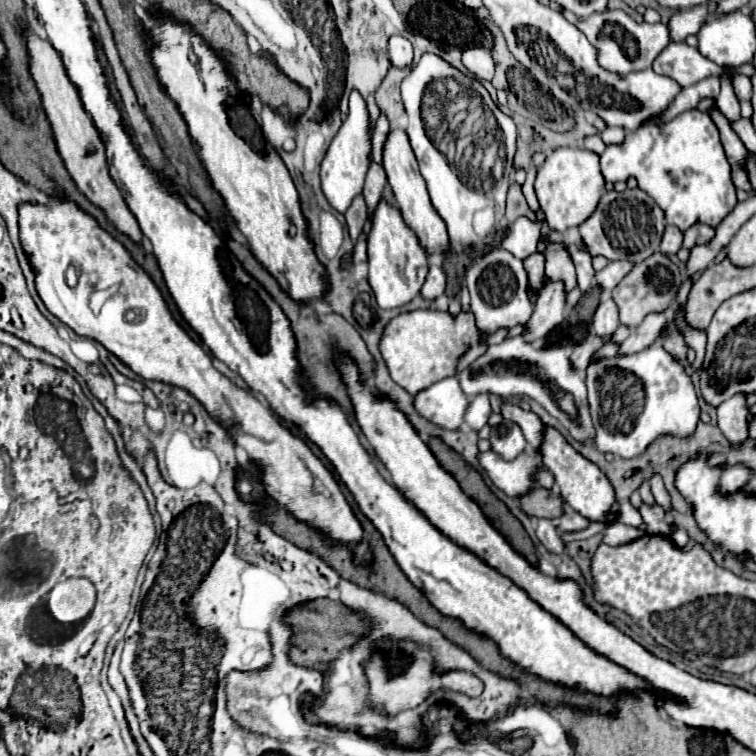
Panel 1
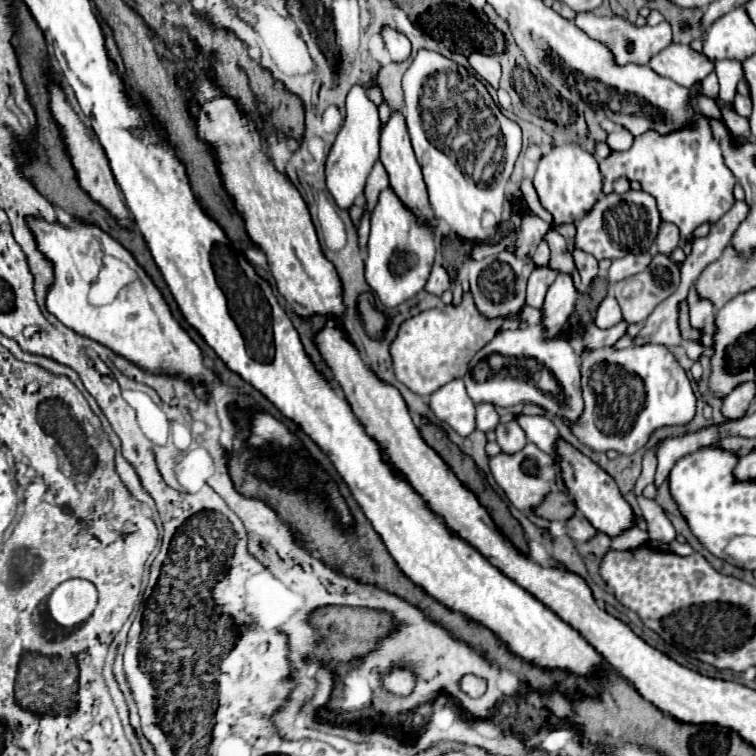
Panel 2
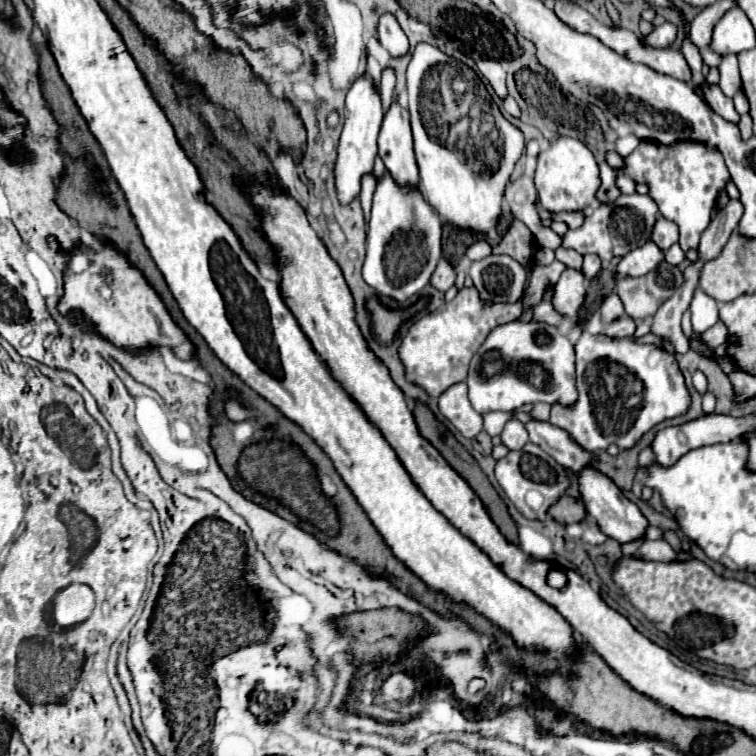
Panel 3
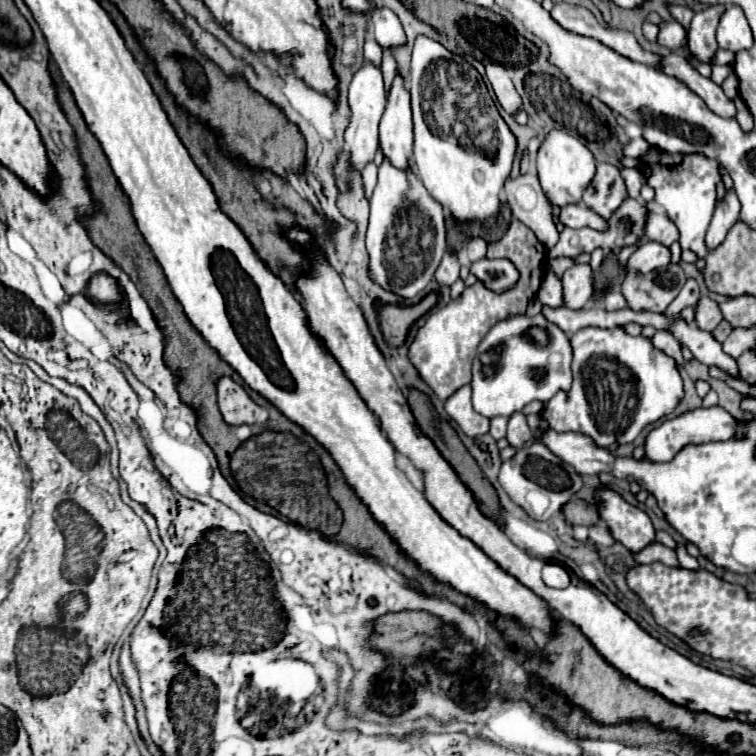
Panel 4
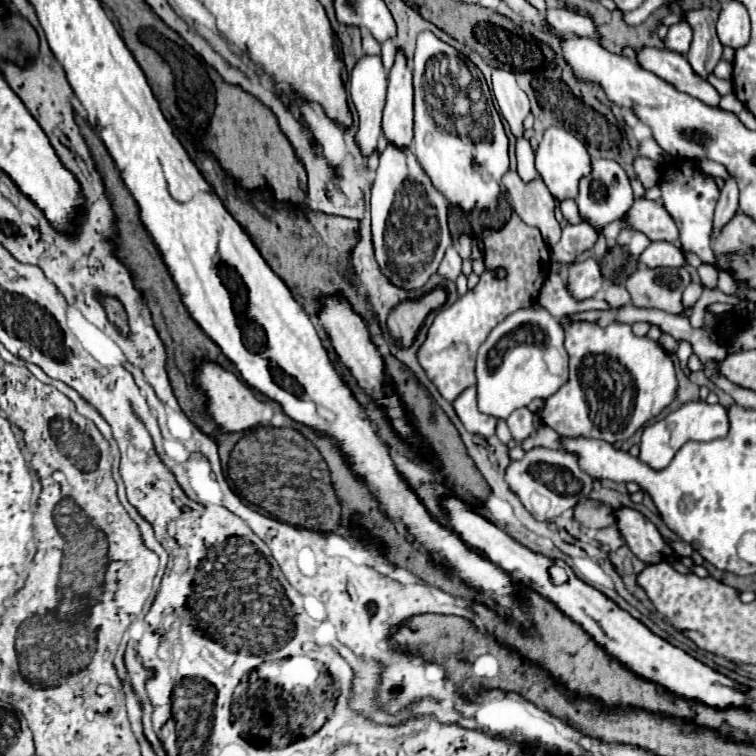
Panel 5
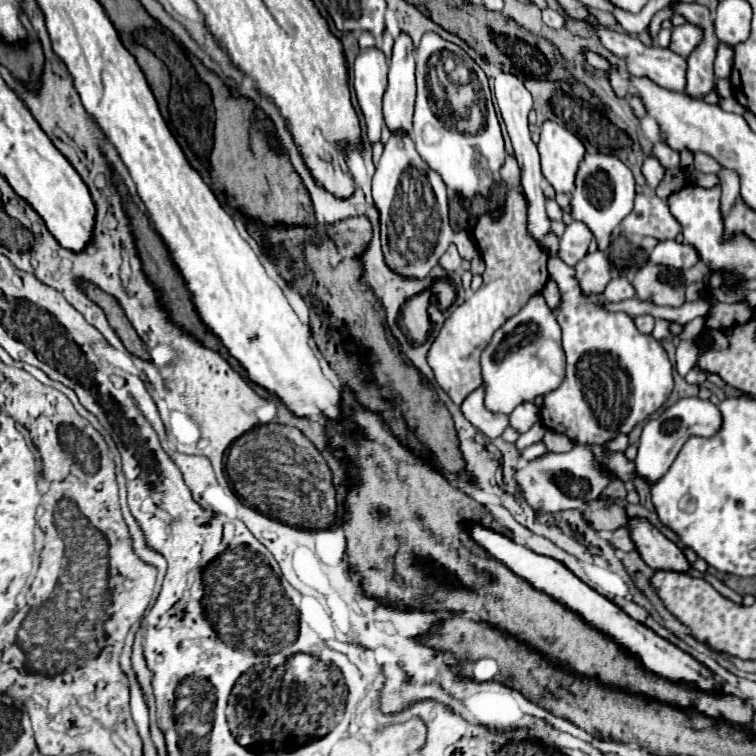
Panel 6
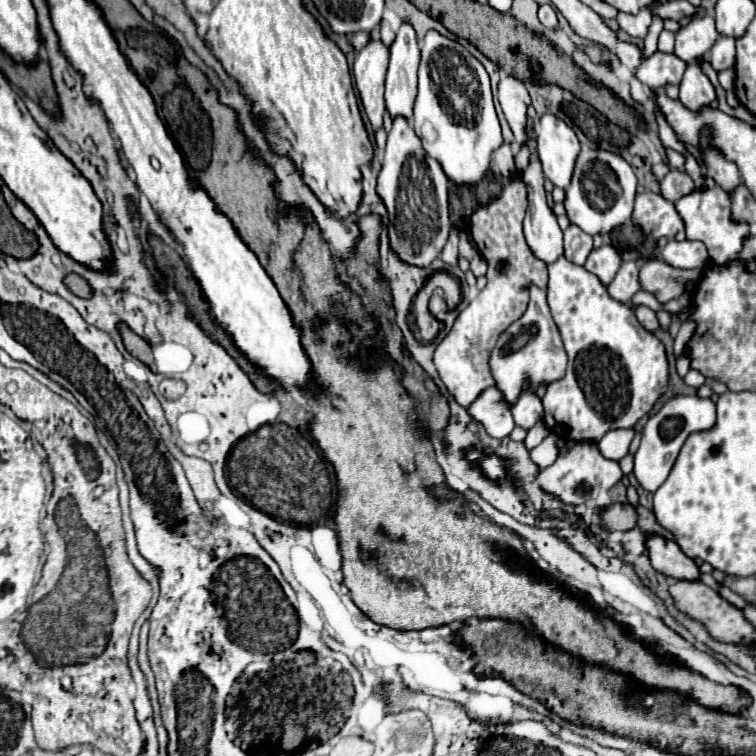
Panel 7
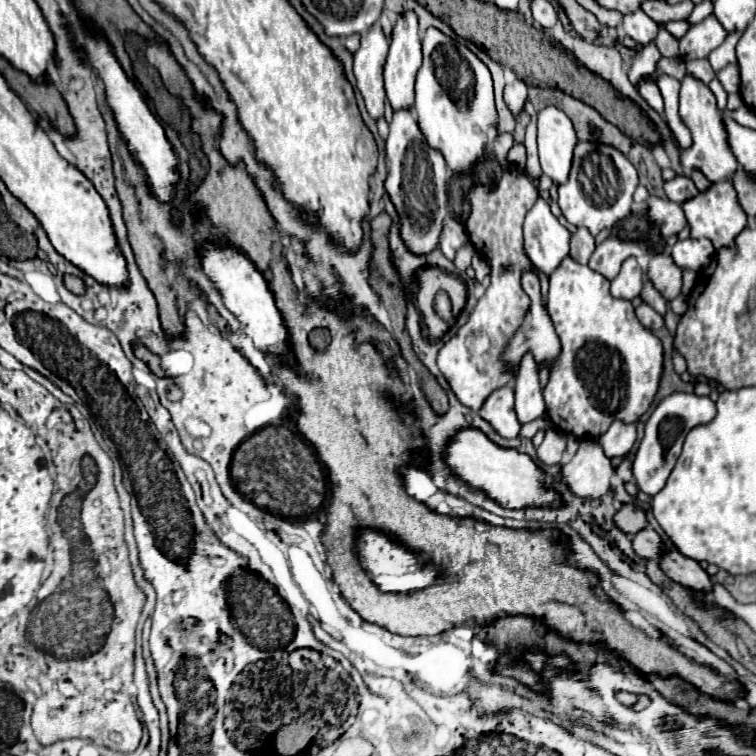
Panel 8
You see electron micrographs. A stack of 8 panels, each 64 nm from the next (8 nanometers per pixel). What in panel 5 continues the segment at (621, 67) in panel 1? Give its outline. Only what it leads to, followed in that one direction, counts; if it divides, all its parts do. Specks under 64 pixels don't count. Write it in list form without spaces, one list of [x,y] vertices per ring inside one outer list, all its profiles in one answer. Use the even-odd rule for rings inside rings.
[[[678,22],[668,28],[664,46],[678,54],[686,54],[690,48],[690,42],[692,42],[692,28],[688,26],[688,22]]]

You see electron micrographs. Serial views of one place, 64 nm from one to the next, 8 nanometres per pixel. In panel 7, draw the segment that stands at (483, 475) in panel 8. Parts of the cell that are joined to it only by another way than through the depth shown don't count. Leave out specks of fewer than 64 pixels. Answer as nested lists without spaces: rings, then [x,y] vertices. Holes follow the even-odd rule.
[[[470,450],[468,452],[468,458],[472,460],[472,462],[476,462],[480,468],[482,468],[482,472],[488,476],[488,478],[492,478],[492,480],[498,480],[498,478],[502,478],[502,476],[506,476],[506,478],[510,478],[508,476],[508,472],[506,472],[506,464],[504,464],[504,460],[500,458],[500,456],[484,456],[482,452],[478,452],[478,450]]]

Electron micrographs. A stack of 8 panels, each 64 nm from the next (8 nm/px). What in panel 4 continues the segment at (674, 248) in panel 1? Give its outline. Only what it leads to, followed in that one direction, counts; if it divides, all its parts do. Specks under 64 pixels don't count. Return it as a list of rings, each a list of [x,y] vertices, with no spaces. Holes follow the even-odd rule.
[[[652,208],[648,212],[648,222],[646,222],[646,234],[650,240],[660,242],[664,246],[670,246],[672,242],[678,240],[678,228],[672,220],[668,220],[668,216],[664,216],[662,210]]]

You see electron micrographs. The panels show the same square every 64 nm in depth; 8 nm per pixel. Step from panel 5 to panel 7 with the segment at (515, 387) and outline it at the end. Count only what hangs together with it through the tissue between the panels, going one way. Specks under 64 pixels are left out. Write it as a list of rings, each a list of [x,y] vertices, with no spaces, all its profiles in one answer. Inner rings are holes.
[[[538,286],[530,288],[530,302],[526,312],[522,314],[522,318],[512,322],[498,336],[496,346],[490,352],[488,364],[490,364],[490,374],[496,382],[496,388],[510,408],[516,404],[516,400],[524,392],[524,384],[528,384],[528,390],[534,392],[540,384],[548,386],[564,376],[566,352],[560,340],[558,326],[554,324],[548,302],[546,302],[546,290],[540,290]]]

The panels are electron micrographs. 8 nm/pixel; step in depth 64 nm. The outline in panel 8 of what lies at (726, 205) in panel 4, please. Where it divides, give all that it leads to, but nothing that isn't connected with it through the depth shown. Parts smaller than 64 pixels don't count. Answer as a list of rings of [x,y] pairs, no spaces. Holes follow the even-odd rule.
[[[686,74],[682,78],[682,88],[679,93],[679,109],[680,119],[692,134],[692,148],[690,150],[680,150],[680,164],[684,172],[690,172],[690,168],[700,168],[704,172],[704,176],[710,182],[724,182],[730,180],[732,174],[738,170],[738,162],[732,156],[732,152],[728,152],[728,140],[724,136],[724,124],[720,124],[720,116],[722,112],[716,106],[716,98],[712,94],[712,90],[708,88],[708,84],[704,84],[702,80]]]

